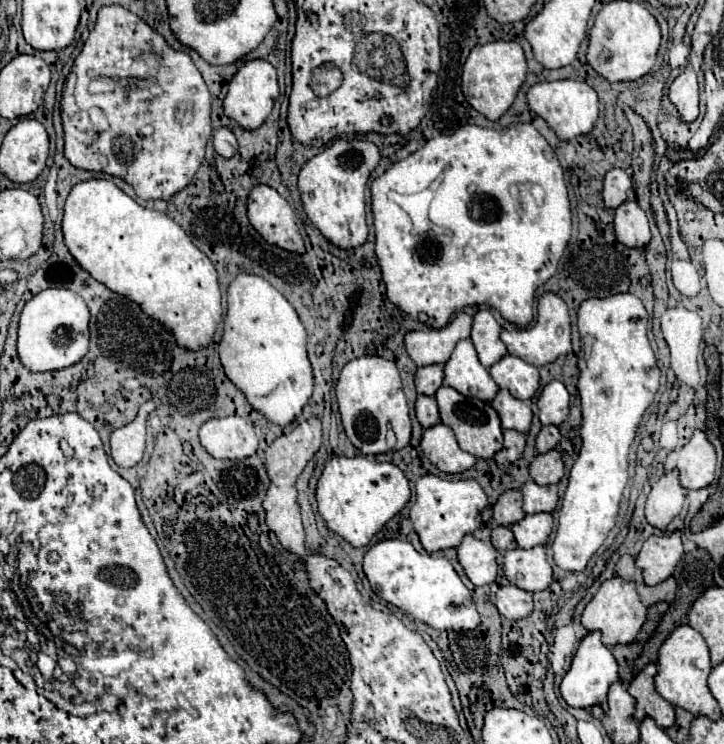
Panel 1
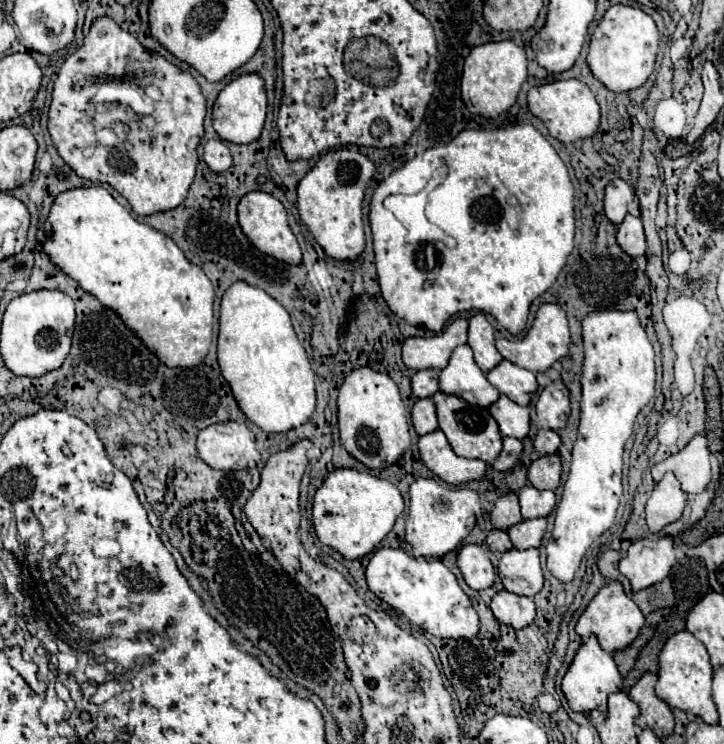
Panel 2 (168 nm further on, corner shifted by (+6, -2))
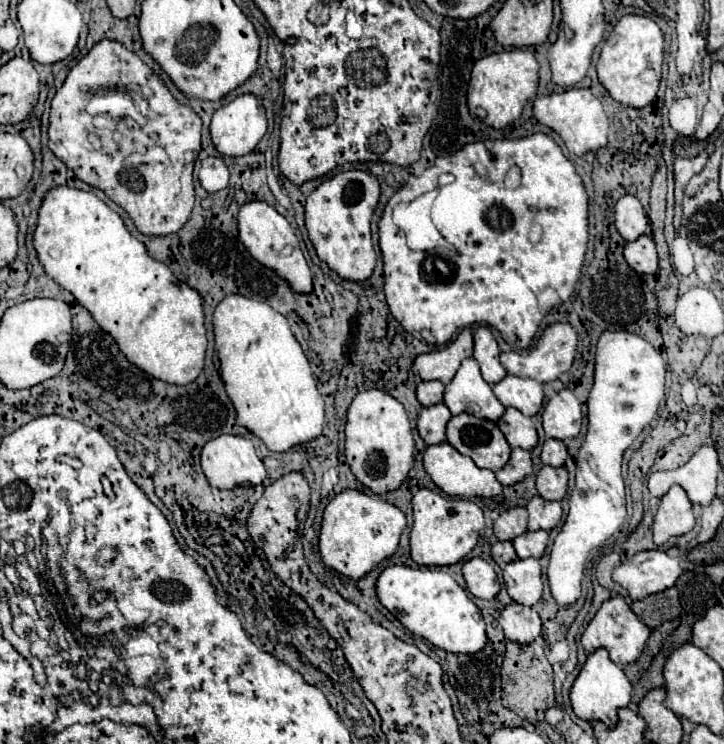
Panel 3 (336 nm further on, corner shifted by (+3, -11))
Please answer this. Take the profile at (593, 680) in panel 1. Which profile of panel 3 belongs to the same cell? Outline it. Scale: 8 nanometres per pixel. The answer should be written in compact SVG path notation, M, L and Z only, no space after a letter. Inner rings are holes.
M599 648L593 654L589 654L581 674L577 676L577 680L571 688L571 706L573 706L573 712L581 720L587 720L587 722L601 720L609 728L615 728L617 710L627 708L627 704L631 702L631 692L633 692L633 686L629 682L629 678L625 676L623 668L619 664L611 662L605 648Z

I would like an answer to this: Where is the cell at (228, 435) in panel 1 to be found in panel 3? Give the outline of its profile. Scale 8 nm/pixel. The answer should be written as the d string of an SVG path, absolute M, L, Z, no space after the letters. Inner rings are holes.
M219 436L215 440L209 440L205 446L203 446L203 452L201 452L201 468L209 480L209 484L213 488L235 488L235 486L241 486L241 484L251 484L251 486L257 486L265 480L265 466L263 462L259 460L257 452L255 452L255 446L251 444L251 440L243 438L243 436Z

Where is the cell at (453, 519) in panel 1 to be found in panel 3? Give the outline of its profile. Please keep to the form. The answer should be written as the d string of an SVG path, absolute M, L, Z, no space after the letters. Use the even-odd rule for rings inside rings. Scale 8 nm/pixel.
M428 488L420 489L412 498L413 505L413 528L411 528L411 558L419 566L449 566L459 560L463 560L479 542L483 530L485 530L485 518L483 510L465 498L455 498L455 496L446 496L442 493L433 492Z

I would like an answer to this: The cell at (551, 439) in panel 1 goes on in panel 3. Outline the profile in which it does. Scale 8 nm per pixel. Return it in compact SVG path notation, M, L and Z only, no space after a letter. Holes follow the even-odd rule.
M549 438L549 440L543 444L541 460L543 460L543 464L553 466L553 468L563 466L565 460L567 460L567 446L565 446L561 440L553 440L553 438Z

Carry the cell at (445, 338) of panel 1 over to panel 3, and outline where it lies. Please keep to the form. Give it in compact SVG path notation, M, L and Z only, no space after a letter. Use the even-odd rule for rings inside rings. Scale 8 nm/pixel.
M465 328L441 350L417 356L413 362L413 372L421 380L439 380L449 384L461 362L469 356L473 356L473 334L469 328Z

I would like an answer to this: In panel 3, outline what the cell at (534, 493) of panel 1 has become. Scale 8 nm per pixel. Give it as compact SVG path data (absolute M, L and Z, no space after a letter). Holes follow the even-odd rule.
M535 496L527 504L529 530L551 530L561 520L561 504Z

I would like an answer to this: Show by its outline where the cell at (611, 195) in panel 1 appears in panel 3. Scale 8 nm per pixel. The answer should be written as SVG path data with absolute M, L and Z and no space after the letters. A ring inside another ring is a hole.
M623 196L617 202L615 208L615 226L619 230L619 234L627 240L633 242L643 234L649 234L649 218L647 212L643 210L641 202L635 196Z

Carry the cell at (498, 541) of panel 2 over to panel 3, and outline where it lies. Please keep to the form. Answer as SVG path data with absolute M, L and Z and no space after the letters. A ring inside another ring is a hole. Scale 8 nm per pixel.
M495 542L491 546L491 556L499 566L503 566L511 560L517 560L517 554L515 554L515 548L511 542Z

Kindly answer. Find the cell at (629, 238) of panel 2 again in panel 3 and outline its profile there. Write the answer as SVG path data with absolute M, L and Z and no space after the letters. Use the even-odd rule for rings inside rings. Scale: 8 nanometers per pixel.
M639 236L635 242L627 242L625 260L639 274L657 274L659 272L655 242L649 236Z

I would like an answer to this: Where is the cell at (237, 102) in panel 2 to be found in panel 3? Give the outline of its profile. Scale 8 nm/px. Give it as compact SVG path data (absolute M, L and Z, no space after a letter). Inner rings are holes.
M253 94L237 96L229 104L223 104L219 110L215 110L215 114L211 118L209 132L211 132L211 142L219 154L223 154L223 156L245 156L249 152L253 152L257 142L267 132L265 108L259 102L259 98Z

